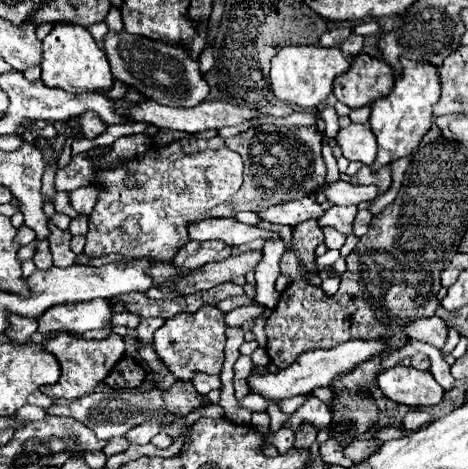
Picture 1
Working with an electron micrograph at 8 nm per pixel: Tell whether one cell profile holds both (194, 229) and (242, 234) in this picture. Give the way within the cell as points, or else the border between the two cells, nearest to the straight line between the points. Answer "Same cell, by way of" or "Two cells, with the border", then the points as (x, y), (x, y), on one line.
Same cell, by way of (218, 229)

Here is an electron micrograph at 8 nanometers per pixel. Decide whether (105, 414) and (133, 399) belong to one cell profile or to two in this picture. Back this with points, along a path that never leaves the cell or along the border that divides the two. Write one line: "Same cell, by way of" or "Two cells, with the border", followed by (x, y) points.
Same cell, by way of (122, 416)

